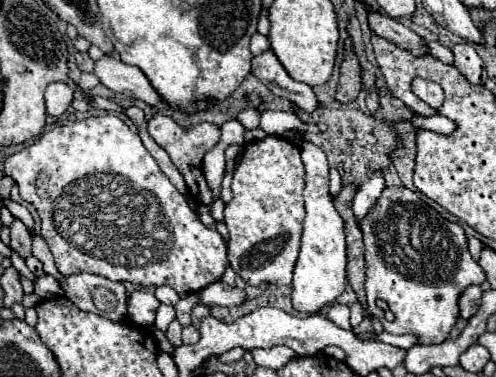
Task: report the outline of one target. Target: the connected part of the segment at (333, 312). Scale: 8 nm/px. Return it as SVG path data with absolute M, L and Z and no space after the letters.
M341 303L331 305L331 307L327 309L325 317L331 319L331 321L333 321L337 327L341 327L341 329L351 329L351 325L349 325L349 307L347 307L347 305L341 305Z

